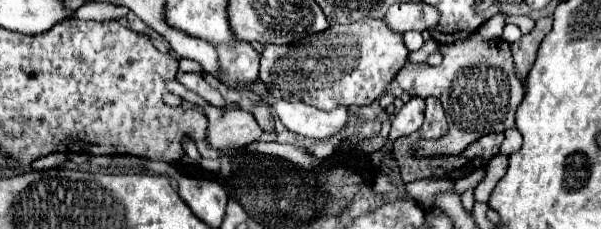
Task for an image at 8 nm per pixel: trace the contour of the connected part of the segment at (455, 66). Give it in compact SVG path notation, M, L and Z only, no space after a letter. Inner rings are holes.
M469 37L465 41L455 41L453 45L443 45L443 63L411 63L403 65L397 75L397 83L411 97L437 97L449 121L449 133L437 143L421 143L423 155L431 153L461 153L467 145L477 141L487 133L505 133L515 127L515 109L519 107L525 87L515 77L513 57L509 43L483 41L479 37Z

